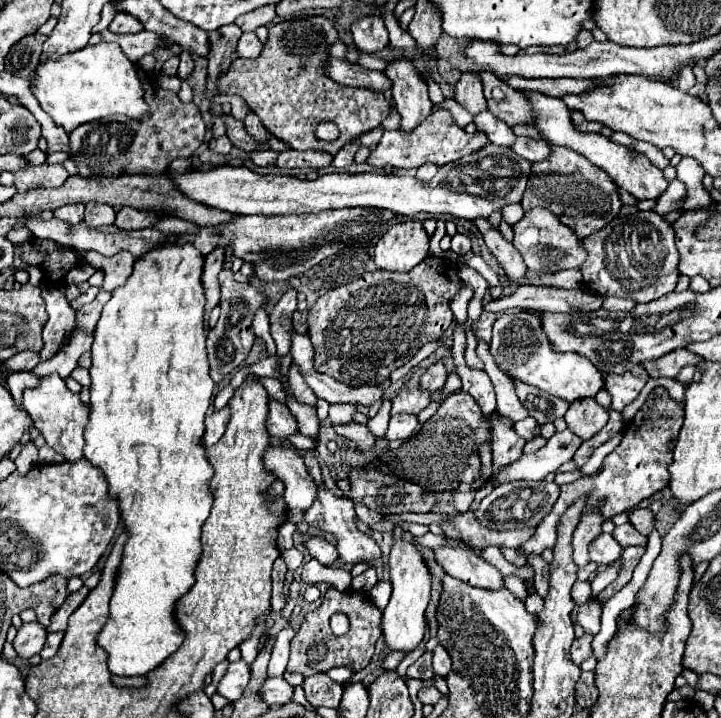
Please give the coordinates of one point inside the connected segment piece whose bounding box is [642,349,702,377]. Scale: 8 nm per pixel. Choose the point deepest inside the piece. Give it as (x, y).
(668, 366)

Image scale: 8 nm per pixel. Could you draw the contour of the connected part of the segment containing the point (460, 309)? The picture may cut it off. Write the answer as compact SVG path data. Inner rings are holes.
M462 283L460 291L458 291L458 293L452 297L452 301L450 301L450 309L452 309L452 313L454 313L454 317L458 319L460 325L466 323L466 317L468 317L466 309L468 309L468 303L470 303L472 295L474 295L474 289L472 289L468 283Z

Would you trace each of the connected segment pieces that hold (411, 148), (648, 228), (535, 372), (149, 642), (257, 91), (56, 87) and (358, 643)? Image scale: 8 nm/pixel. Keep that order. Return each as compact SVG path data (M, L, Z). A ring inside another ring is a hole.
M446 109L434 111L424 123L420 123L412 133L402 133L402 131L386 131L378 143L378 147L370 153L366 159L368 165L374 169L384 169L384 167L394 167L394 169L418 169L426 163L434 165L446 165L452 161L458 161L460 157L482 149L488 143L488 137L484 133L468 135L464 129L456 125L452 115Z
M636 211L626 217L612 219L604 229L582 239L588 257L580 267L584 287L608 297L630 297L638 303L656 301L672 293L678 283L678 249L676 235L670 223L654 211ZM630 261L628 265L622 265Z
M516 311L500 315L494 323L490 353L496 365L514 379L534 385L568 403L596 397L596 393L602 389L602 373L584 357L580 357L578 353L554 353L550 349L546 333L540 327L540 317L536 313Z
M186 243L182 247L164 245L158 249L148 251L144 257L140 257L134 265L134 273L130 275L128 283L124 287L118 287L112 293L112 299L104 305L102 317L96 325L94 331L94 343L92 343L92 367L90 367L90 419L84 429L84 459L88 459L94 467L98 467L106 481L108 481L108 495L118 499L120 507L120 519L124 521L124 531L128 533L128 541L124 545L122 553L122 563L114 581L114 593L110 599L110 617L104 625L104 629L98 633L96 641L98 645L108 653L108 669L114 675L124 675L124 677L134 677L134 675L146 675L152 669L156 669L162 661L168 659L184 641L184 633L176 621L176 601L182 597L182 593L188 593L188 587L192 587L194 581L194 569L198 565L202 545L200 545L200 535L202 535L202 525L208 519L210 507L212 507L212 491L210 491L210 479L212 479L212 465L206 457L206 449L202 443L204 437L204 415L210 405L214 381L208 375L208 359L206 359L206 335L204 335L204 287L200 283L204 267L204 257L200 257L200 251L192 247L192 243Z
M298 15L290 21L276 23L270 29L270 37L268 37L268 43L264 45L262 55L258 59L236 59L230 65L228 73L224 77L220 77L220 89L222 89L222 93L228 93L228 95L240 95L248 103L248 107L260 117L260 121L264 123L268 133L274 135L276 139L284 141L286 145L290 145L290 149L296 149L296 151L310 149L310 151L324 151L324 153L336 155L346 143L358 139L362 133L368 133L368 131L380 127L380 123L390 113L390 103L386 101L386 97L382 93L376 93L376 91L364 89L364 87L346 87L346 85L334 83L332 79L328 79L324 75L322 63L326 59L326 47L334 41L338 41L338 33L336 33L332 21L328 21L326 17ZM322 121L332 121L338 125L338 129L340 129L338 141L324 143L314 137L314 129Z
M116 43L86 45L84 49L68 53L56 61L40 63L30 89L40 107L66 133L74 131L82 123L108 115L140 117L148 111L148 105L142 97L142 83L134 71L134 65Z
M330 587L322 597L320 607L306 613L300 631L292 639L288 671L296 671L296 673L302 673L304 677L310 677L316 673L330 671L334 667L350 667L354 671L364 669L374 655L376 639L382 635L380 619L382 619L382 611L376 609L376 605L372 605L372 601L366 599L364 593L338 591ZM334 613L344 613L350 619L350 629L342 637L336 637L330 631L330 615Z

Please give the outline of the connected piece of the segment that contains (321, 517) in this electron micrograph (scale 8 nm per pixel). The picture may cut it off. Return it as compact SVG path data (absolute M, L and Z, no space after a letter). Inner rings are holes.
M308 449L304 451L304 463L308 467L308 473L310 477L316 481L316 487L320 489L320 493L316 495L316 501L312 503L312 507L306 511L306 521L310 527L318 527L322 531L328 531L332 533L336 539L338 539L338 555L344 563L360 563L360 561L366 561L366 563L376 563L380 559L380 547L374 543L374 539L362 531L356 529L356 513L354 513L354 503L352 499L344 499L344 497L336 497L332 495L326 485L324 485L324 477L322 477L322 469L320 469L320 463L318 459L314 457L314 449Z

